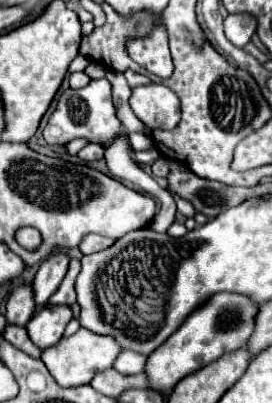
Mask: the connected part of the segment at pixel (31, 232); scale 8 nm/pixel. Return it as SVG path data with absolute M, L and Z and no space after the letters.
M32 226L20 228L20 230L16 230L16 242L18 242L22 248L34 252L34 250L38 250L38 246L42 244L42 234L40 234L36 228L32 228Z

